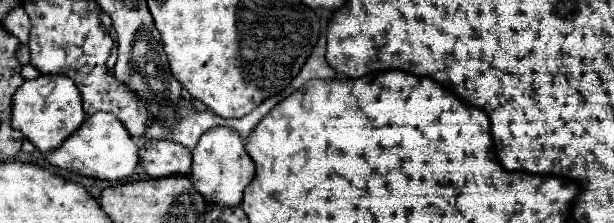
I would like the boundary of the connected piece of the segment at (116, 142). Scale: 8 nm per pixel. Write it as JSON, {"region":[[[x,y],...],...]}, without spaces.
{"region":[[[97,112],[85,118],[83,126],[63,142],[61,148],[57,148],[51,154],[45,154],[47,162],[51,162],[53,166],[59,166],[63,170],[71,170],[89,178],[99,178],[99,180],[123,180],[129,178],[137,164],[139,164],[139,150],[131,138],[131,134],[127,132],[125,124],[121,124],[119,118],[115,118],[113,114],[105,114],[105,112]]]}

